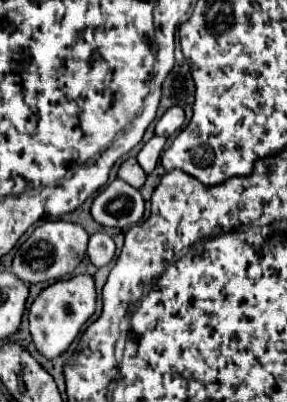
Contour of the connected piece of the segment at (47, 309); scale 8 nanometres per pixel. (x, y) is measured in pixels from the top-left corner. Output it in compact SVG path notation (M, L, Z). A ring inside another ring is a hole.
M88 273L74 275L72 279L56 281L44 287L28 311L30 333L32 341L36 343L36 349L46 359L62 355L70 347L74 337L80 333L82 325L94 315L94 311L96 311L96 289L94 289L94 277Z

